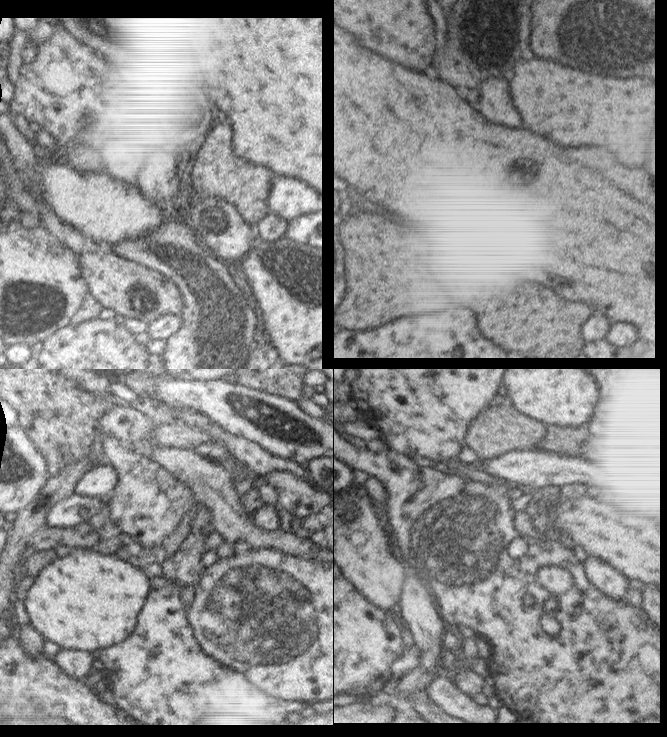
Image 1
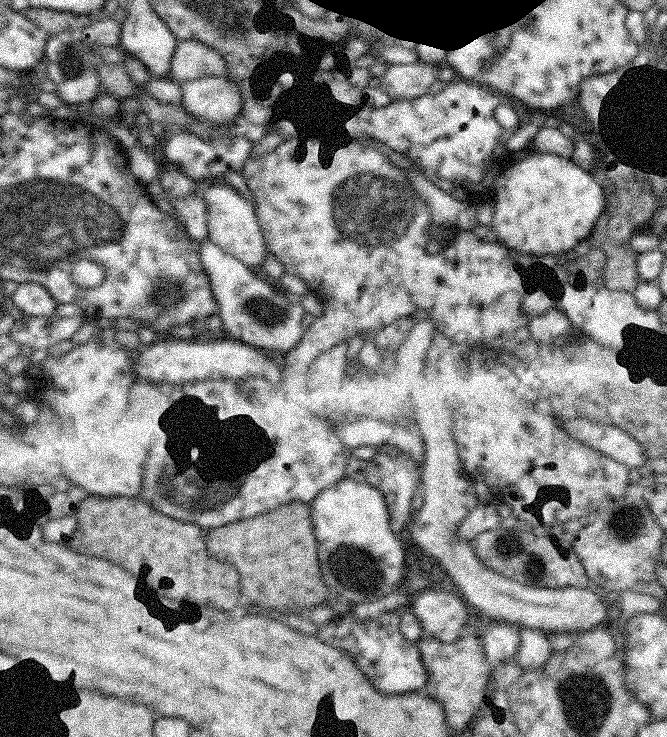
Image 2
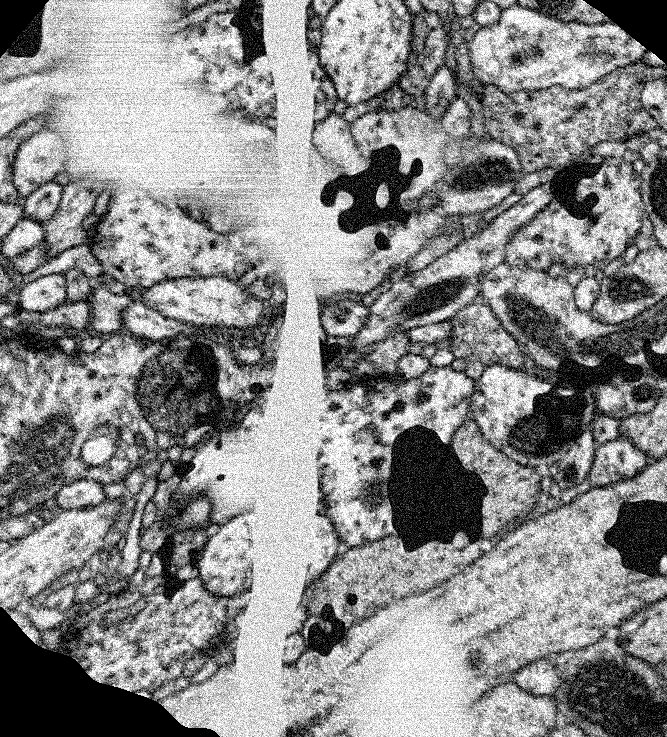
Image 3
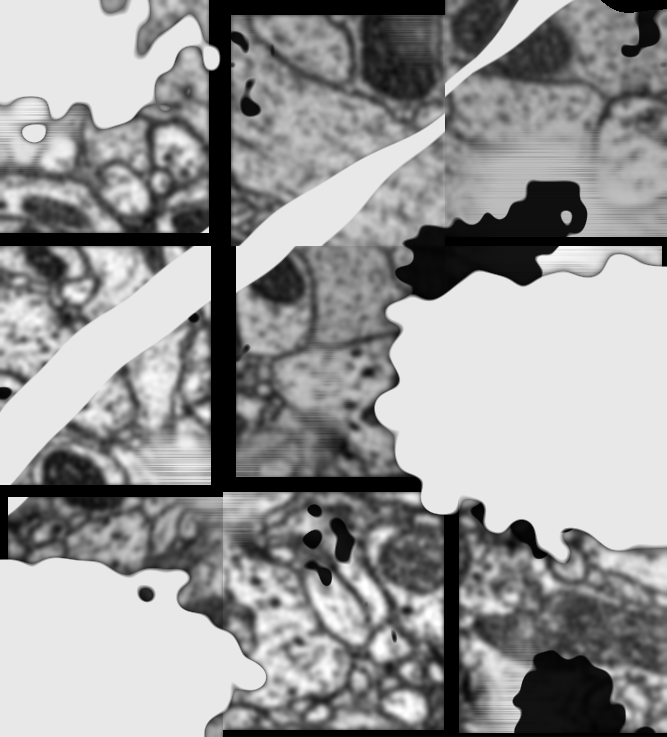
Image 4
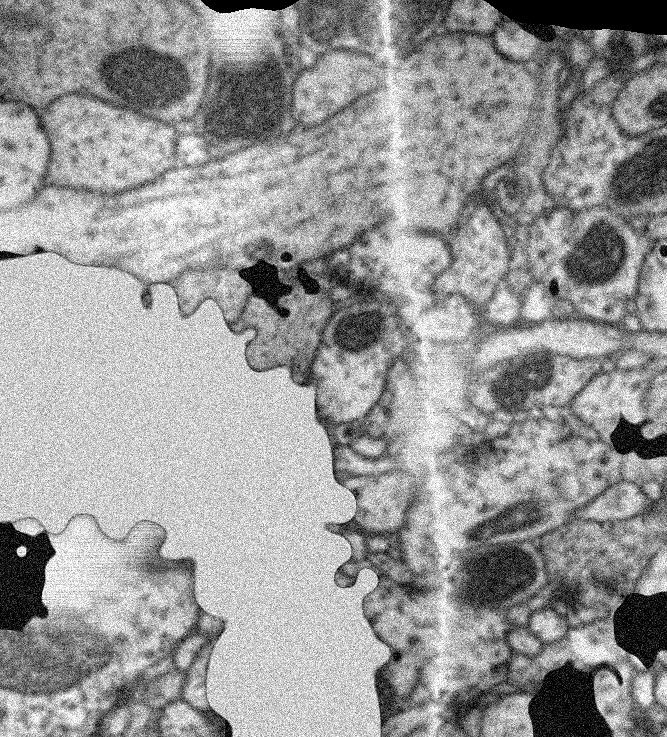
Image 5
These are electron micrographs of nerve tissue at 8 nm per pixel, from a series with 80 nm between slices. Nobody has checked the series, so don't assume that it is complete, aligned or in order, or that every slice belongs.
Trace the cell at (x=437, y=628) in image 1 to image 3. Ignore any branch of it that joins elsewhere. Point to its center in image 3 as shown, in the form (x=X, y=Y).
(x=140, y=320)

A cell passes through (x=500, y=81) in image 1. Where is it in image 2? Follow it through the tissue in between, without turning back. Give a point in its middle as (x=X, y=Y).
(x=171, y=733)

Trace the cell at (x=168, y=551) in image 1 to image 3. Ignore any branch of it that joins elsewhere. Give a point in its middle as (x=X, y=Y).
(x=395, y=98)

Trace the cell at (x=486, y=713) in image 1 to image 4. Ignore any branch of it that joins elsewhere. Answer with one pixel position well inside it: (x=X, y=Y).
(x=410, y=707)

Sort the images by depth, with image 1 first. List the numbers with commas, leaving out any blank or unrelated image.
1, 3, 4, 2, 5

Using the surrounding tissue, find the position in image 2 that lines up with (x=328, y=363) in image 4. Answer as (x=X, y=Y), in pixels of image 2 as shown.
(x=301, y=484)

